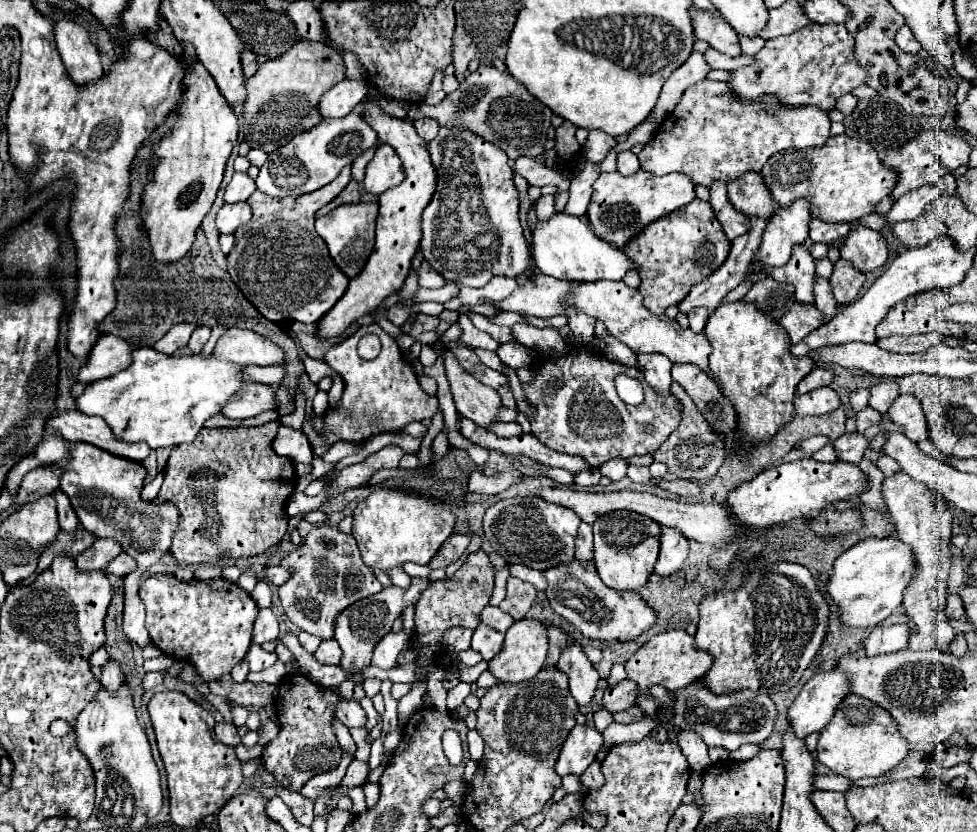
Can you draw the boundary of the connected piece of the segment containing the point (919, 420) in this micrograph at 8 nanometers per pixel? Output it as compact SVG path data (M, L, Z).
M899 396L891 408L887 410L889 420L895 422L897 426L903 426L905 436L913 442L929 440L929 426L925 424L925 414L921 408L921 402L913 396Z

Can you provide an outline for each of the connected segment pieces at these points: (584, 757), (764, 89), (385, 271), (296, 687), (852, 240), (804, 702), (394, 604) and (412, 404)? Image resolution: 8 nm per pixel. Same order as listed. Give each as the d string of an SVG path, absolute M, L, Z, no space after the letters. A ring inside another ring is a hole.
M575 726L567 736L555 770L559 776L581 776L603 746L603 736L591 726Z
M809 24L793 34L767 40L753 64L733 70L727 84L733 96L745 102L757 102L767 94L785 106L817 106L829 112L839 96L865 84L867 72L853 58L853 44L853 36L843 24Z
M369 98L365 102L361 118L377 132L379 142L385 142L397 150L397 154L403 162L403 168L405 168L405 182L401 182L399 186L395 186L379 196L375 248L373 248L363 272L349 282L345 296L329 310L329 316L321 318L319 328L317 328L319 340L327 340L327 338L335 338L335 336L343 334L351 324L357 322L357 318L377 310L377 306L389 294L399 292L399 288L403 286L405 278L411 272L411 262L413 262L413 256L419 248L421 214L435 192L435 168L431 164L427 146L425 146L423 138L415 132L413 124L407 120L385 114L379 106L379 100L375 100L375 98Z
M289 674L283 678L277 692L277 716L281 724L279 736L269 742L261 754L267 770L271 770L283 786L291 790L301 790L305 782L321 772L333 770L341 760L341 746L331 730L331 720L335 718L333 706L339 702L337 692L325 692L313 684L303 674Z
M863 224L851 228L849 238L841 246L841 258L853 262L861 272L873 272L887 262L889 250L881 232L875 232Z
M841 670L815 674L787 710L787 722L797 738L807 738L829 724L837 706L851 692Z
M413 578L411 586L407 590L397 588L397 586L389 586L383 588L377 596L359 600L357 604L349 606L345 612L341 612L337 626L335 626L335 640L341 646L341 668L347 672L347 680L353 684L363 684L363 670L371 664L371 656L373 656L373 648L377 646L377 642L391 632L393 622L403 614L403 610L411 604L415 604L421 596L421 592L429 586L429 578Z
M377 324L361 326L353 336L345 338L341 344L333 346L325 354L325 362L339 372L343 378L345 390L341 396L341 402L337 406L329 406L323 416L311 414L309 422L313 428L321 434L327 446L333 446L337 442L353 442L363 444L369 438L383 434L383 432L401 432L411 422L421 422L425 418L433 418L433 414L439 410L439 402L435 396L429 396L421 390L417 382L417 374L413 370L413 364L405 360L405 354L399 350L395 340L381 330ZM375 332L383 344L381 354L375 360L363 360L357 354L357 342L361 336Z

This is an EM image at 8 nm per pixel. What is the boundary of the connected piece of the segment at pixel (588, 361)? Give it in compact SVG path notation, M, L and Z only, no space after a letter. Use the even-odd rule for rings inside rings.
M573 346L573 350L569 350L563 356L547 356L543 362L537 362L533 366L535 372L535 380L529 384L521 384L523 392L525 392L525 402L529 402L533 408L537 408L535 416L527 416L529 424L531 424L531 434L545 444L547 448L555 450L555 452L565 452L565 454L573 454L573 456L581 456L589 462L589 466L599 468L603 462L611 460L611 458L631 458L631 456L645 456L645 454L653 454L663 440L677 428L681 412L677 406L675 396L657 396L649 384L645 384L641 370L639 368L625 368L621 364L609 362L605 356L598 353L591 354L585 352L585 348L581 346L581 350L577 350ZM619 374L627 374L635 380L641 380L641 386L645 390L645 402L639 406L627 406L615 392L615 376ZM561 378L565 382L565 388L561 388L559 392L555 392L553 396L543 396L541 388L549 382ZM645 426L653 426L653 432L645 432Z

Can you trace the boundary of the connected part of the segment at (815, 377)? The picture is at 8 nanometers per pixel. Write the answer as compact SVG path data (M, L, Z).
M815 368L815 370L811 370L811 372L797 384L797 392L799 392L799 394L805 394L807 388L821 388L821 386L831 384L831 380L833 380L833 372L831 372L831 370Z

